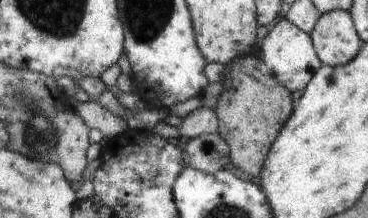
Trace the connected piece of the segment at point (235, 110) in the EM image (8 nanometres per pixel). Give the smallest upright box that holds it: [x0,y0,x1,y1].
[214,54,291,177]

